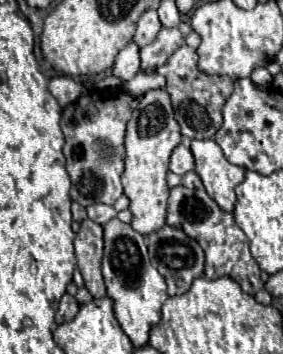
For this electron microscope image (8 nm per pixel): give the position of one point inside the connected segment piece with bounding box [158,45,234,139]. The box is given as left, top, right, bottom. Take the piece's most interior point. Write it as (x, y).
(198, 101)

